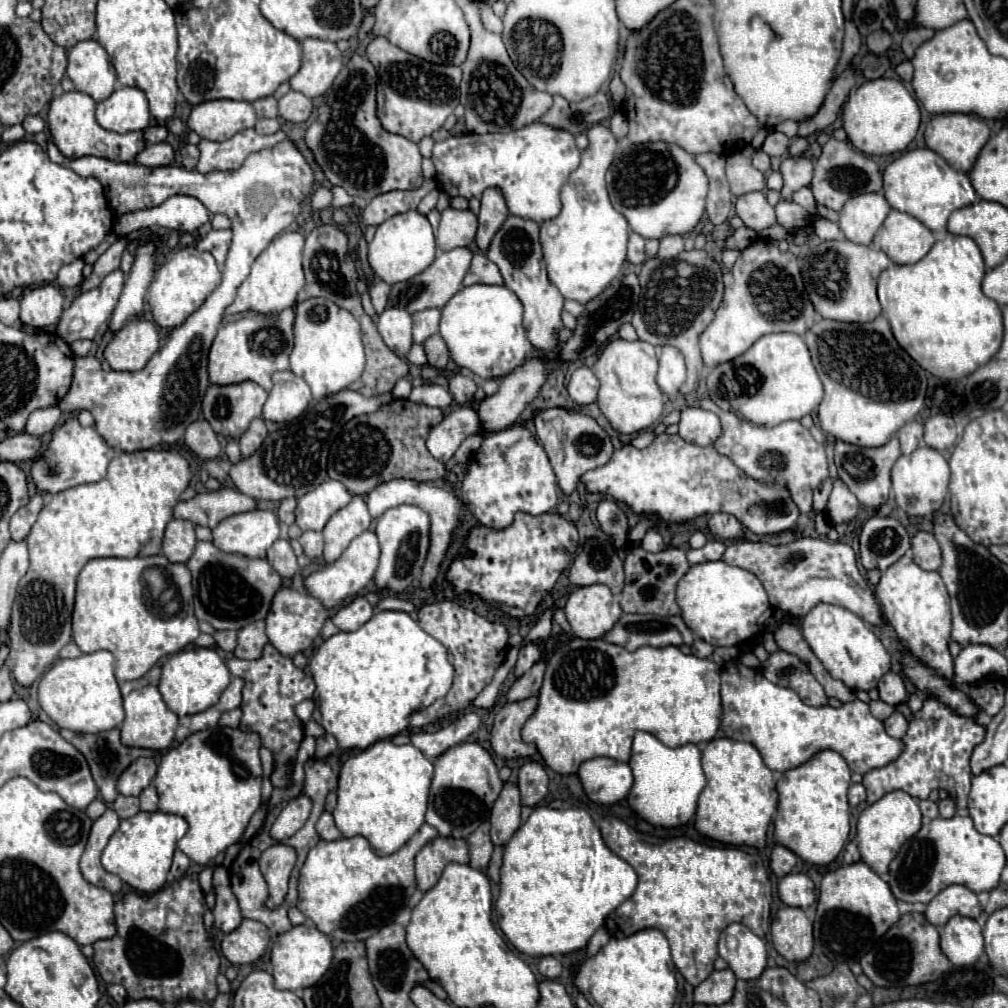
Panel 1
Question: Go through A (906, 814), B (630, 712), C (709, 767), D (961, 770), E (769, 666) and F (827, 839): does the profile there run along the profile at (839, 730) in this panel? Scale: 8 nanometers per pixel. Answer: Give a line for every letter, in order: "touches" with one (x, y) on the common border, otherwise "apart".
A: apart
B: touches (720, 699)
C: touches (756, 748)
D: touches (886, 763)
E: touches (791, 689)
F: touches (816, 753)

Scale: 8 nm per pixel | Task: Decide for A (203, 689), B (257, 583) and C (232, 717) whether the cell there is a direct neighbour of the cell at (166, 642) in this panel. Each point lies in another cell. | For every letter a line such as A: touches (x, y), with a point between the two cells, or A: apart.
A: touches (174, 653)
B: touches (192, 594)
C: apart

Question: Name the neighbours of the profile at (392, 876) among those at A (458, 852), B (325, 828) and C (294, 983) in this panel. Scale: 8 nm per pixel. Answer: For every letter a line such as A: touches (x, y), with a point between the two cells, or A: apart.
A: touches (415, 858)
B: touches (331, 840)
C: touches (320, 931)

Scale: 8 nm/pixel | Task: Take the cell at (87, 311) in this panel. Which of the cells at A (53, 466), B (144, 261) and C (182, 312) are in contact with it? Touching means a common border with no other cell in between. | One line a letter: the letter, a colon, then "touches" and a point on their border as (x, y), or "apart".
A: apart
B: touches (118, 299)
C: apart

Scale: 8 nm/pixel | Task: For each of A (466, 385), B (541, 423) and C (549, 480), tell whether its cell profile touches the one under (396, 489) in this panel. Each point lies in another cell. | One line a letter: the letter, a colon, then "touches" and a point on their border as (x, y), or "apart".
A: apart
B: apart
C: touches (461, 499)

